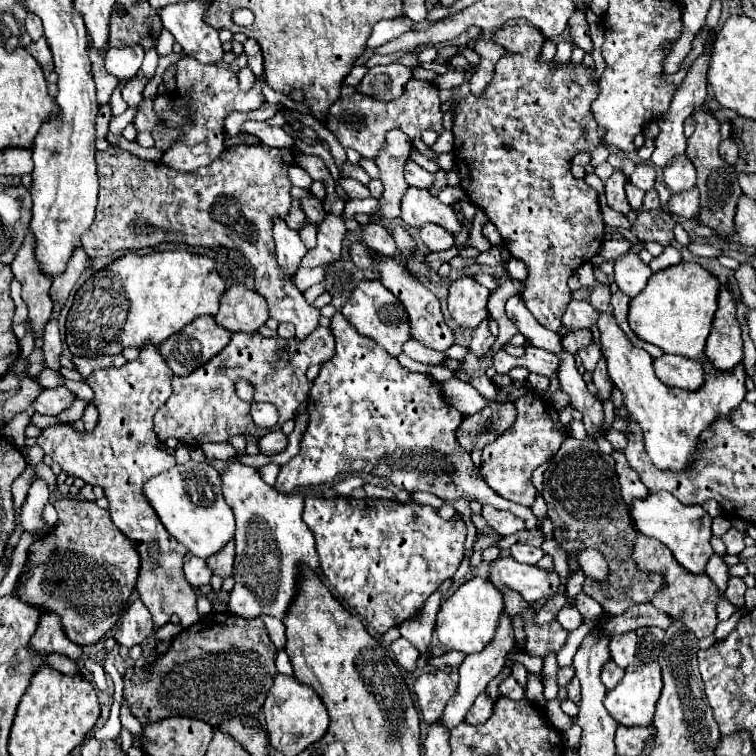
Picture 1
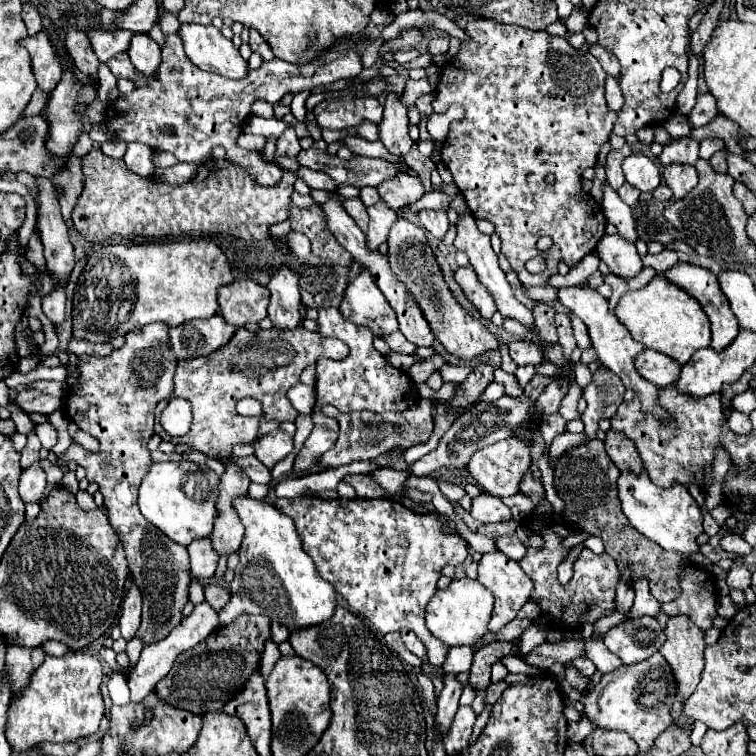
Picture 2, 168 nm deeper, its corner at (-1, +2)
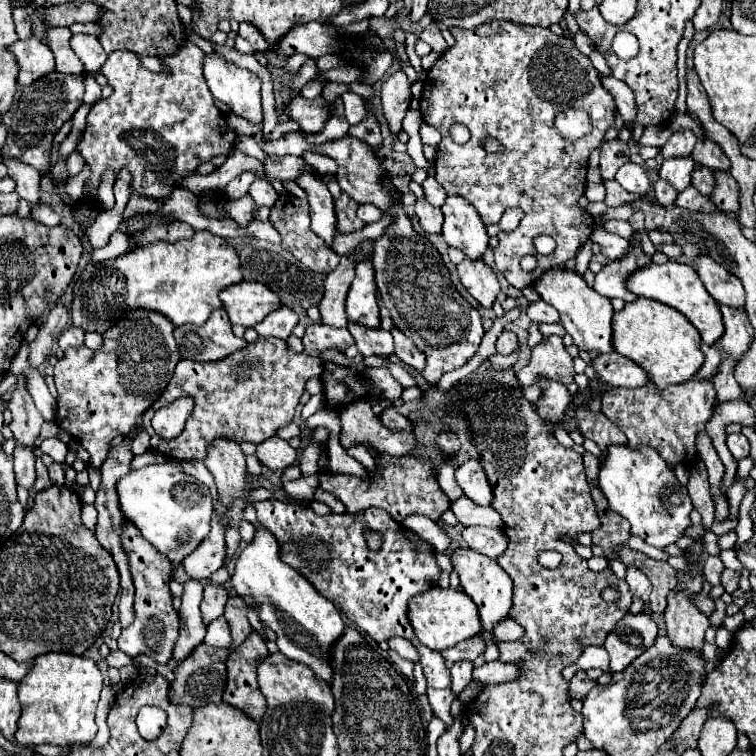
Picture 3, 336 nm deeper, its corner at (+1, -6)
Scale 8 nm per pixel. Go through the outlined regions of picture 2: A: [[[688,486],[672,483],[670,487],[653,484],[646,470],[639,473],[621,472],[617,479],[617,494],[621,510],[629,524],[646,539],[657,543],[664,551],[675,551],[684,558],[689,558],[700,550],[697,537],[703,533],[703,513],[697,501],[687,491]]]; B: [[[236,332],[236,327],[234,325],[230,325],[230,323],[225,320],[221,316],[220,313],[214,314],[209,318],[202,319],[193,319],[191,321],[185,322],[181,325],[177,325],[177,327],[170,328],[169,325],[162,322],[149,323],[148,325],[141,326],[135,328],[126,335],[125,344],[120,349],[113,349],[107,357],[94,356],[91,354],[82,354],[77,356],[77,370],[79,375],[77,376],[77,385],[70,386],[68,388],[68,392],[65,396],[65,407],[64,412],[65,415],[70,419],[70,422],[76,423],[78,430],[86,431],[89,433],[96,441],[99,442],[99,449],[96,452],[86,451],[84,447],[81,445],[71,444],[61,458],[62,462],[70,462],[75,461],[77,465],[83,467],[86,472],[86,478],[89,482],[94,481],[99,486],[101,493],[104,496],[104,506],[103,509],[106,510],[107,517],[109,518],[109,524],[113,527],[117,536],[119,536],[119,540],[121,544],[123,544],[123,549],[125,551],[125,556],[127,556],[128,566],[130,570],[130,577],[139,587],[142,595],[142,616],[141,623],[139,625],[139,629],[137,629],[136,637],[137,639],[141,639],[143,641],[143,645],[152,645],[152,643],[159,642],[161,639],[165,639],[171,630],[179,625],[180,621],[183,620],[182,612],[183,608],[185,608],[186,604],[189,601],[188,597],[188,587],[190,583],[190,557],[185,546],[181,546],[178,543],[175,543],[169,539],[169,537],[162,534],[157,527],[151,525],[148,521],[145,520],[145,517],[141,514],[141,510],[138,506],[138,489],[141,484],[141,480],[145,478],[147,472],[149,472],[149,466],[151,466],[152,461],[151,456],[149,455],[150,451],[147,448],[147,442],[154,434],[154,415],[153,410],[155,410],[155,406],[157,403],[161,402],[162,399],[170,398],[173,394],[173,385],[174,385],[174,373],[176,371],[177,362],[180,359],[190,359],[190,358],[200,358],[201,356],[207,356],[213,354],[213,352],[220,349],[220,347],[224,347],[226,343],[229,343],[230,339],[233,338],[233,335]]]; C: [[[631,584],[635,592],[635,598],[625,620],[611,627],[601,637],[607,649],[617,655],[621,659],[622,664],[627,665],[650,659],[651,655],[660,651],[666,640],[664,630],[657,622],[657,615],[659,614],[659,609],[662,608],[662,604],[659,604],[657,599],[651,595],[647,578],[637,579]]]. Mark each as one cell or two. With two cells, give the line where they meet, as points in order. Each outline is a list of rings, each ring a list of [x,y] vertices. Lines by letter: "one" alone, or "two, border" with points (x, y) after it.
A: one
B: two, border (170, 328), (169, 345), (173, 354), (178, 359)
C: two, border (626, 618), (640, 617), (644, 614), (656, 618)

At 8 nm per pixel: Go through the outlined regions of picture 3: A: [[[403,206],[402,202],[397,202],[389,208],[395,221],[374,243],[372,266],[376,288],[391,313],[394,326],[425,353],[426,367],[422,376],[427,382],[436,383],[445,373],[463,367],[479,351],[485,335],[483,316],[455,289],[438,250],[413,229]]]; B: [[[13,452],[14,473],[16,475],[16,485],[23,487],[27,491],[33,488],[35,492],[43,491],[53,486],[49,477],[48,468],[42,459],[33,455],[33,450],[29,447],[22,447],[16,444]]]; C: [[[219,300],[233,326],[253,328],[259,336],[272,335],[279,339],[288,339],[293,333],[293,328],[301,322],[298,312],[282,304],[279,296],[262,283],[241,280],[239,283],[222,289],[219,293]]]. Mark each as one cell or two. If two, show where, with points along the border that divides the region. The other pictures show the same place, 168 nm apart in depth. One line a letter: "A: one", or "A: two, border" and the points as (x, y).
A: one
B: two, border (36, 458), (35, 473), (34, 487)
C: two, border (281, 304), (266, 315), (251, 327)

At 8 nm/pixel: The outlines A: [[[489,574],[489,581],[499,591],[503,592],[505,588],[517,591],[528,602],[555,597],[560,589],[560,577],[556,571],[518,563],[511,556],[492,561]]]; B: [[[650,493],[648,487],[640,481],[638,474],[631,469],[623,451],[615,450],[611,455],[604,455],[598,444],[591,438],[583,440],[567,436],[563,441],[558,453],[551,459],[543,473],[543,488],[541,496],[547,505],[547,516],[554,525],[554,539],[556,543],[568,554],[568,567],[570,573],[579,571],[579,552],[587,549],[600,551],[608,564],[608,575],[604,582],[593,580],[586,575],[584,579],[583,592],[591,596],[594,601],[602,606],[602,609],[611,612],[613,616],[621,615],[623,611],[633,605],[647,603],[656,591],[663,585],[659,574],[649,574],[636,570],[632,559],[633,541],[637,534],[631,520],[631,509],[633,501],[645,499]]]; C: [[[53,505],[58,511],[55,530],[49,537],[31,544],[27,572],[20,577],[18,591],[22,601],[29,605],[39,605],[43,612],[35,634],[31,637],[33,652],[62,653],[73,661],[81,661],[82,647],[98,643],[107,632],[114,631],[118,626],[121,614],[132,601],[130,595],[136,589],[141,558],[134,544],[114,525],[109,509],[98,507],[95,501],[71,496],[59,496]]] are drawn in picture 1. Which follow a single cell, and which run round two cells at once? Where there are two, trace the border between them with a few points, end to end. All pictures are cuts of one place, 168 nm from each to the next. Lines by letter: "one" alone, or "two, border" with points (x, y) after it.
A: one
B: two, border (611, 455), (615, 463), (614, 467), (619, 482), (621, 498), (629, 513)
C: two, border (43, 612), (55, 612), (60, 617), (60, 624), (67, 638), (82, 646)

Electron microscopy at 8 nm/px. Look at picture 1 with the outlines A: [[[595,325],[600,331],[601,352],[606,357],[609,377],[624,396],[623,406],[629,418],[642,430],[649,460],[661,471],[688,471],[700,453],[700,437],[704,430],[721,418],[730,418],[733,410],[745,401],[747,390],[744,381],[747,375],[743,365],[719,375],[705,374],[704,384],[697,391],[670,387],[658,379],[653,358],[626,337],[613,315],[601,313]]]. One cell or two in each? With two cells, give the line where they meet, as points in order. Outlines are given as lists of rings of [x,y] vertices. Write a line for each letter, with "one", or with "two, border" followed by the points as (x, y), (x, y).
A: one

